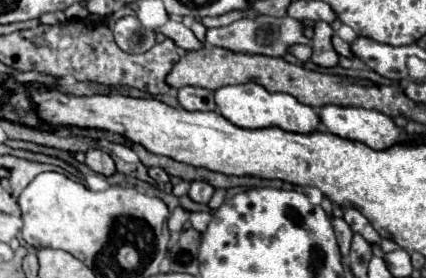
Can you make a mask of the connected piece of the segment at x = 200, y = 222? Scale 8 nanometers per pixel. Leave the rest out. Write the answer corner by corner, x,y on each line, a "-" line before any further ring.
199,211
199,213
191,213
191,219
189,219
191,227
193,227
193,229
197,229
197,231
201,231
201,233
203,233
203,231
207,229
209,221
211,221
211,213
209,213
209,211

